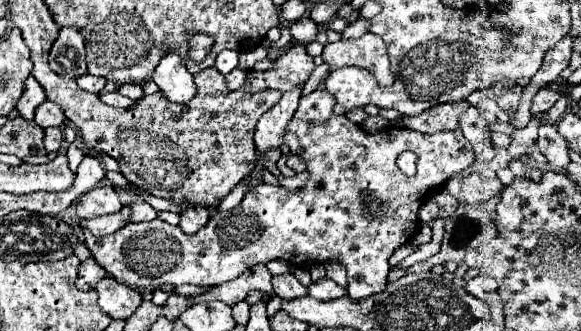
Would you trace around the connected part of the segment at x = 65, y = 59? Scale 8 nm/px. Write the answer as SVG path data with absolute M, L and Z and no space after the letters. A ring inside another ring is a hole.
M63 27L49 51L49 65L57 75L75 79L87 73L85 43L81 31L75 27Z

